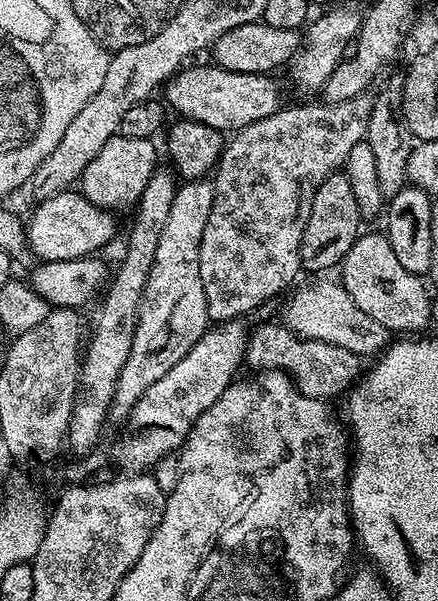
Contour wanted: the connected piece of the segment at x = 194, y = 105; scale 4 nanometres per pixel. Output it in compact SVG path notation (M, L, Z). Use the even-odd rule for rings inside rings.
M192 66L181 67L162 88L167 107L171 111L173 108L177 117L205 124L221 134L235 134L262 118L270 118L270 114L279 112L282 107L280 88L272 81L271 75L263 72L235 72L215 66L188 67Z

